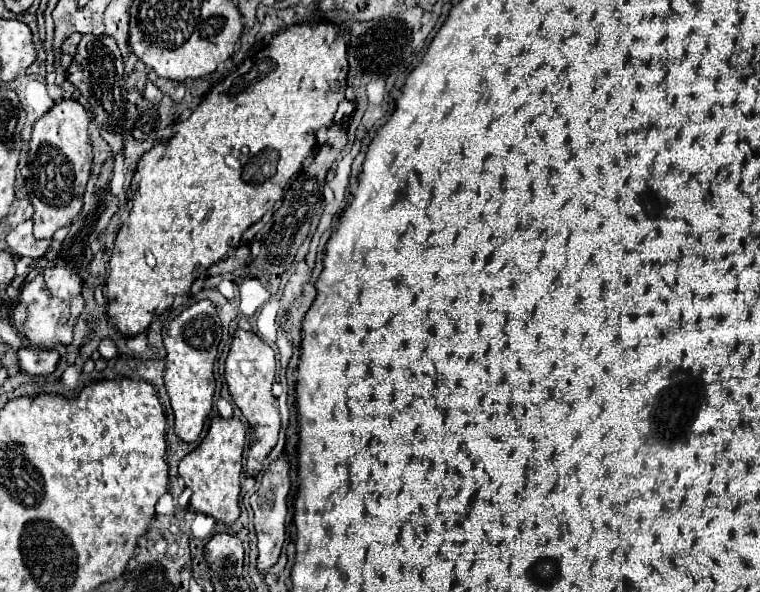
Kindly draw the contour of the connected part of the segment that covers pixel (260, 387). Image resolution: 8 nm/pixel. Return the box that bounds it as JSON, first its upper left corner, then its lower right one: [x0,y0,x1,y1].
[225,329,281,477]

